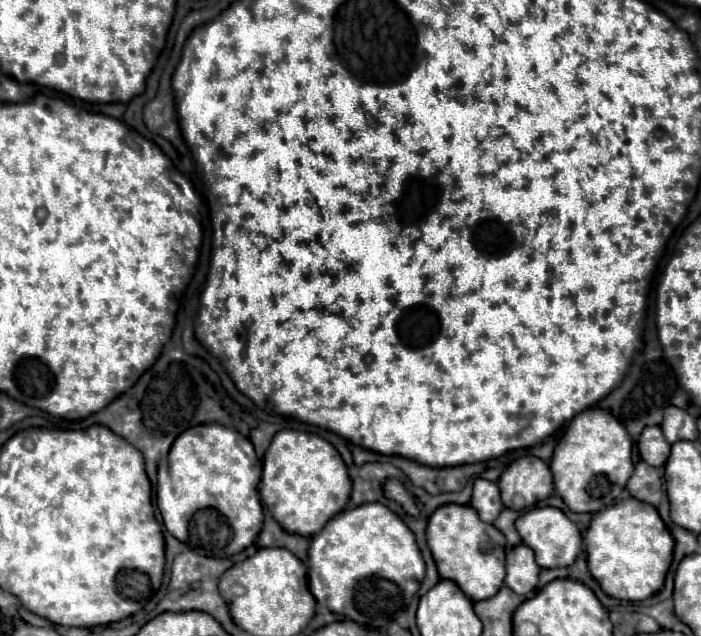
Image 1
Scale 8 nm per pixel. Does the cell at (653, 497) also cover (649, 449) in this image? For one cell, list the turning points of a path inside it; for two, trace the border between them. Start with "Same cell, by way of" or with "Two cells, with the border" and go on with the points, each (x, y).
Two cells, with the border (638, 459), (644, 460), (648, 465), (651, 465), (652, 467), (655, 467), (659, 470)

